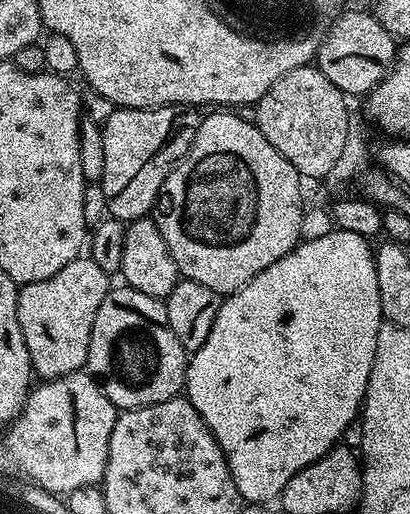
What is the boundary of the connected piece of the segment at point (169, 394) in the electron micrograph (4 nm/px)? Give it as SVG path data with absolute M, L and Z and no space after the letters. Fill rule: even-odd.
M118 284L107 292L88 340L85 369L98 379L104 396L119 411L160 404L183 393L188 351L172 332L161 301L128 285Z

